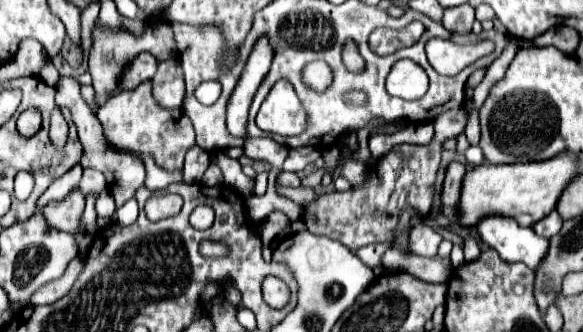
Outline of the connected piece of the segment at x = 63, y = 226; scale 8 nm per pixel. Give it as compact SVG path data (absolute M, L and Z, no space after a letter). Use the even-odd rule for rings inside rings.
M78 189L78 191L72 191L72 193L66 195L62 201L58 201L58 203L50 203L48 207L42 209L44 217L48 219L48 223L54 225L56 229L60 229L60 231L68 231L68 233L84 231L84 237L80 239L80 249L82 249L84 255L86 255L86 251L88 251L88 243L90 243L90 241L88 241L88 233L86 233L86 229L82 227L82 211L84 211L84 195L82 195L80 189Z

